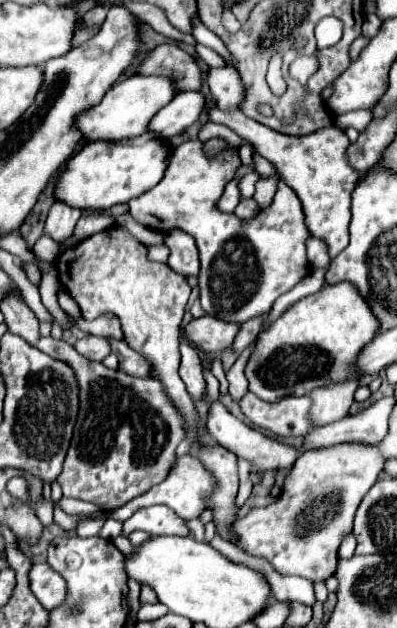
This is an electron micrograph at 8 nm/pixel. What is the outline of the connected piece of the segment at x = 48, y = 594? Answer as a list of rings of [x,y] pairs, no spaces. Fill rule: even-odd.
[[[47,563],[33,565],[33,569],[29,573],[29,579],[31,579],[31,591],[33,591],[33,595],[37,597],[37,601],[47,611],[59,607],[65,601],[65,597],[67,597],[67,585],[65,585],[65,581],[63,581],[63,577],[59,573],[55,573],[53,569],[49,569]]]

